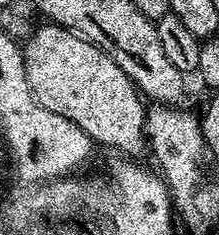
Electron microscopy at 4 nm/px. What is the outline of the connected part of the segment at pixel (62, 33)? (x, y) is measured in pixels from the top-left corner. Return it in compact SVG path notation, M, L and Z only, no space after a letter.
M43 24L26 39L23 59L25 72L29 76L29 88L41 106L80 126L91 137L92 143L99 145L100 142L103 146L112 146L113 149L120 150L123 153L120 155L123 156L135 156L131 154L139 154L142 150L144 153L147 125L144 99L135 89L135 83L131 81L130 76L121 72L121 68L117 68L115 61L105 51L94 46L89 39L76 34L74 30L54 24Z

